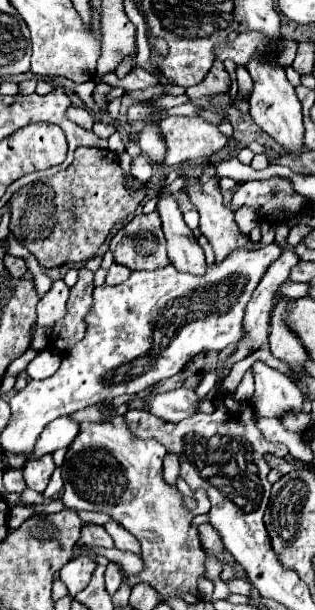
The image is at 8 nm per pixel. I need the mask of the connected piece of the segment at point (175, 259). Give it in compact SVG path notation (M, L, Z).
M161 172L161 180L159 180L161 196L157 200L157 210L159 210L163 232L167 238L167 252L171 256L171 264L181 272L203 274L203 270L207 268L203 248L197 244L197 238L183 222L183 214L173 194L165 192L165 178L167 174Z

